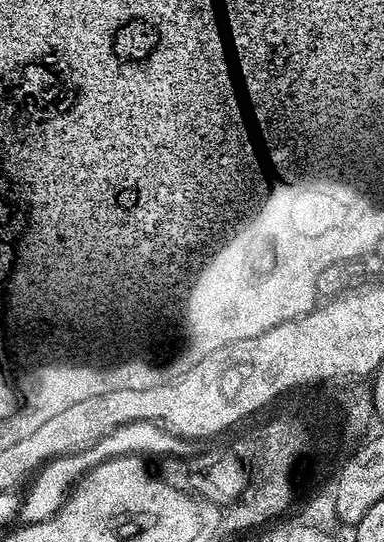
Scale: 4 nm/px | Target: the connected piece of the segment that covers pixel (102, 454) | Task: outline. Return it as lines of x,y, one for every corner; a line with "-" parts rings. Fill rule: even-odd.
131,422
125,426
120,426
119,429
108,434
107,437
101,438
91,449
81,451
79,454
64,455
46,463
30,482
30,485
32,485
25,499
22,498
19,507
20,520
24,524
41,523
43,520
49,520
68,499
68,493
77,480
91,468
105,463
108,459
117,458
121,455
148,455
147,453
157,455
156,457
166,455
181,458
200,457
214,452
215,445
213,443
212,438
185,439
174,434
168,428
163,428
160,424
151,422

